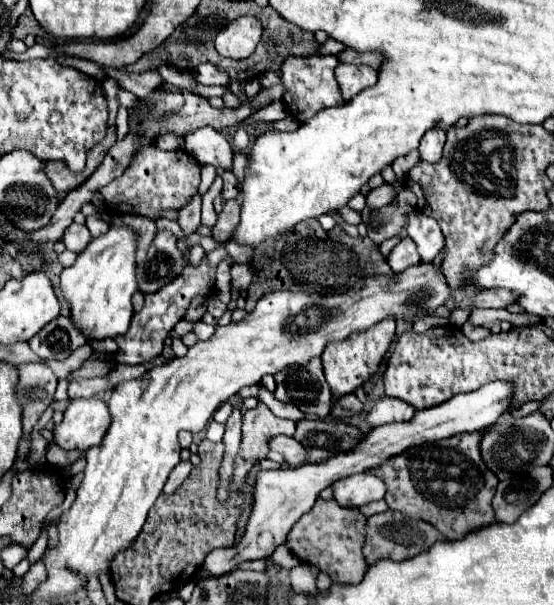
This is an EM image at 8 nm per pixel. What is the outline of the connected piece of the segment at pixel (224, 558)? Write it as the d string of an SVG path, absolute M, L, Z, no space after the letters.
M493 380L485 386L481 386L479 390L473 390L467 394L457 394L439 406L417 410L415 418L411 422L395 422L395 424L383 424L379 428L373 428L365 434L365 438L353 450L339 452L325 462L259 472L255 478L255 484L253 484L251 516L249 516L247 532L245 532L241 544L233 546L233 548L225 548L225 550L221 548L221 550L211 552L207 556L203 568L199 570L199 574L209 572L213 576L221 576L221 574L227 574L239 562L271 556L273 550L285 542L285 536L293 528L293 524L305 512L309 512L309 508L317 500L319 492L325 490L327 486L331 486L333 482L337 482L345 476L351 476L351 474L373 470L373 468L381 466L383 462L387 462L391 456L403 454L411 446L435 442L439 438L447 438L453 434L481 430L485 426L495 424L495 420L499 420L499 416L503 412L507 412L513 404L513 388L515 388L513 382Z

